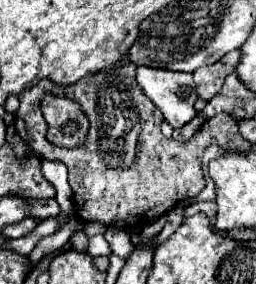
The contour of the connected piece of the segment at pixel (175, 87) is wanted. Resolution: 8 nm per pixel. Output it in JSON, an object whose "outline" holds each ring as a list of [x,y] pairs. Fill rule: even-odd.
{"outline":[[[137,66],[137,84],[151,98],[151,102],[163,112],[173,128],[187,124],[195,118],[195,82],[193,74],[179,74],[169,70],[155,70],[149,66]]]}

